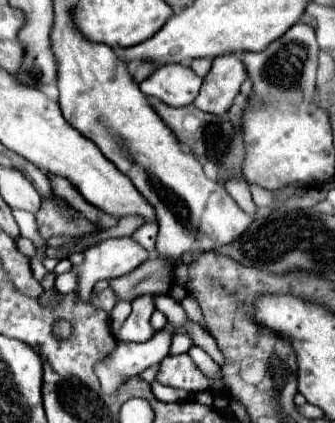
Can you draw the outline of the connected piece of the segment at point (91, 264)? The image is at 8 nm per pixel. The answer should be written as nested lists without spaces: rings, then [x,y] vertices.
[[[107,238],[97,242],[95,246],[89,246],[83,256],[83,262],[79,266],[73,266],[71,270],[79,278],[77,288],[81,298],[89,302],[89,294],[95,282],[129,274],[149,258],[149,252],[145,252],[145,248],[133,238]]]

